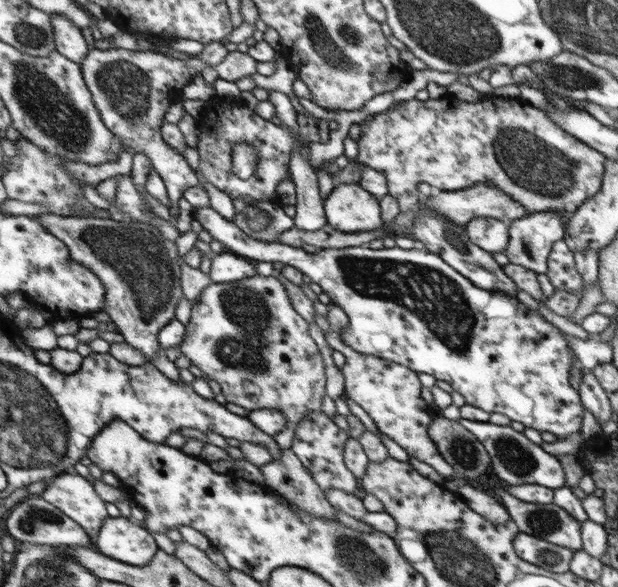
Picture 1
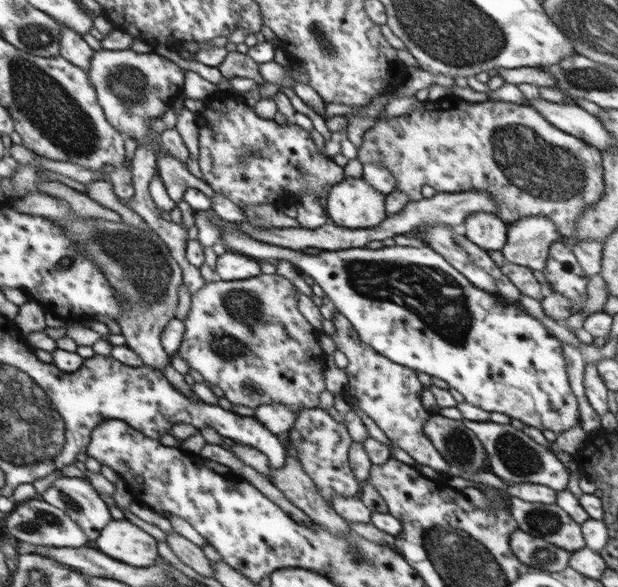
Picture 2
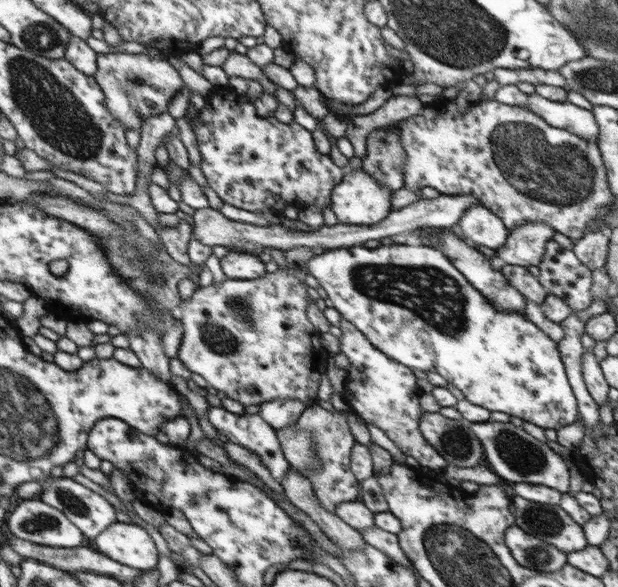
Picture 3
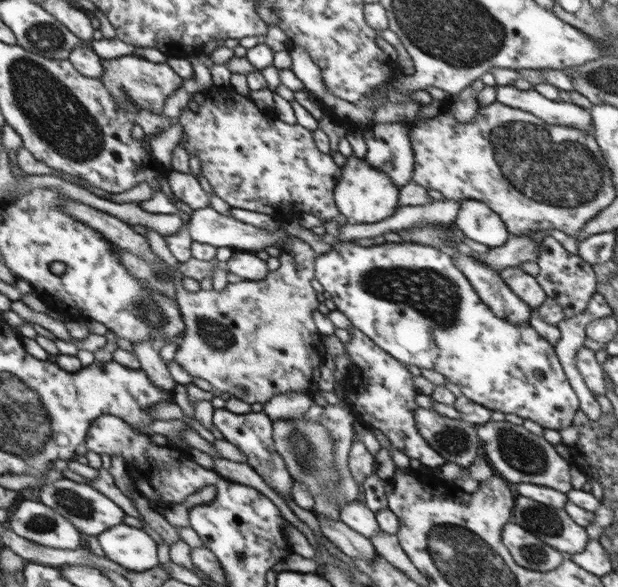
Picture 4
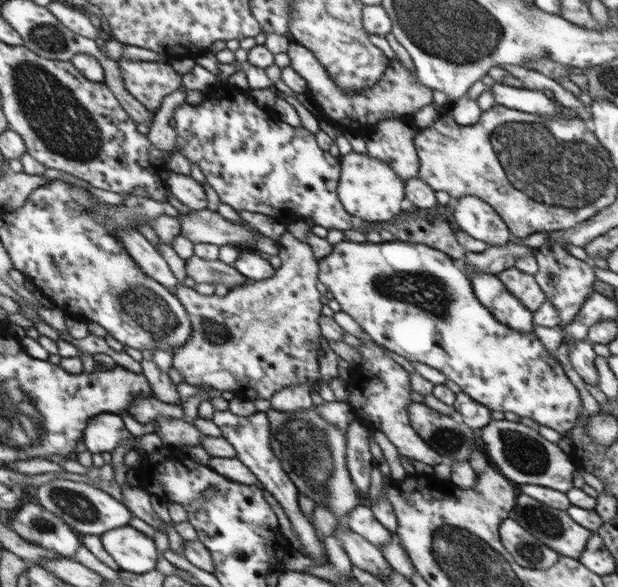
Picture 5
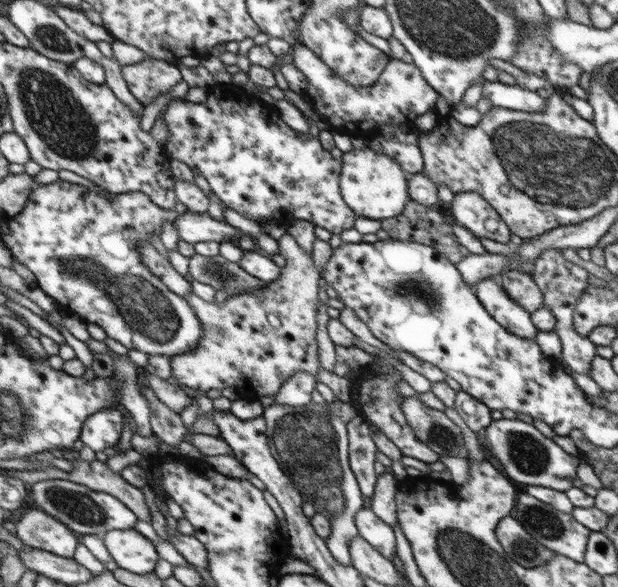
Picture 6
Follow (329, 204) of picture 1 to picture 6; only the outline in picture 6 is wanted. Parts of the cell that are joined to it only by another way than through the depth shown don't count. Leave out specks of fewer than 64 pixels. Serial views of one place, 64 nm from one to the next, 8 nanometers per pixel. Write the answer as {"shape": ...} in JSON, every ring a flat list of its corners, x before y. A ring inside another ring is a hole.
{"shape":[[353,148,343,154,339,180,342,200,352,209,356,216,382,221,402,214,408,196,408,173,391,156,368,148]]}

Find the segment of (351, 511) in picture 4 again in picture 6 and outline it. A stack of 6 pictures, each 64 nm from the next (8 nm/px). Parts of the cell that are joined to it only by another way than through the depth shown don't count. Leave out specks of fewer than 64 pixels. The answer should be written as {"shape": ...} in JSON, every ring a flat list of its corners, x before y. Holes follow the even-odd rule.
{"shape":[[362,508,355,516,354,524,361,538,372,545,388,560,395,557,396,540,393,528,382,522,371,509]]}

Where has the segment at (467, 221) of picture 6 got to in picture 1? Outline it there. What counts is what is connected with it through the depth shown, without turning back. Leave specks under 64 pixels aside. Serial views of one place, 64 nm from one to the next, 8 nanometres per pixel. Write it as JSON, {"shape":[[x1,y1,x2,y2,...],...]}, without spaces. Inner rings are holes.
{"shape":[[476,217,465,224,468,238,491,254,505,252,509,241,509,225,497,218]]}

